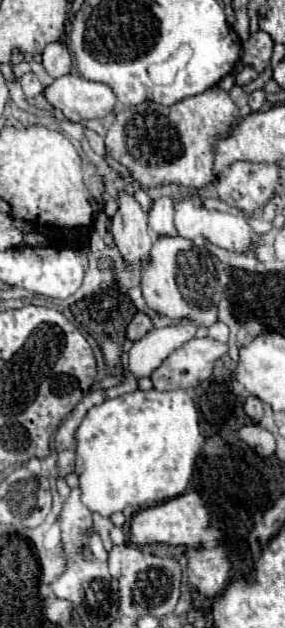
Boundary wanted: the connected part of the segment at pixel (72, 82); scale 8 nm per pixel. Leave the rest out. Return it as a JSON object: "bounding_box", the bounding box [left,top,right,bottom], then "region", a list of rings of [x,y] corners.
{"bounding_box":[43,74,117,122],"region":[[[77,74],[55,78],[51,86],[43,88],[43,96],[73,122],[103,118],[113,112],[117,104],[117,98],[107,84],[91,82]]]}

